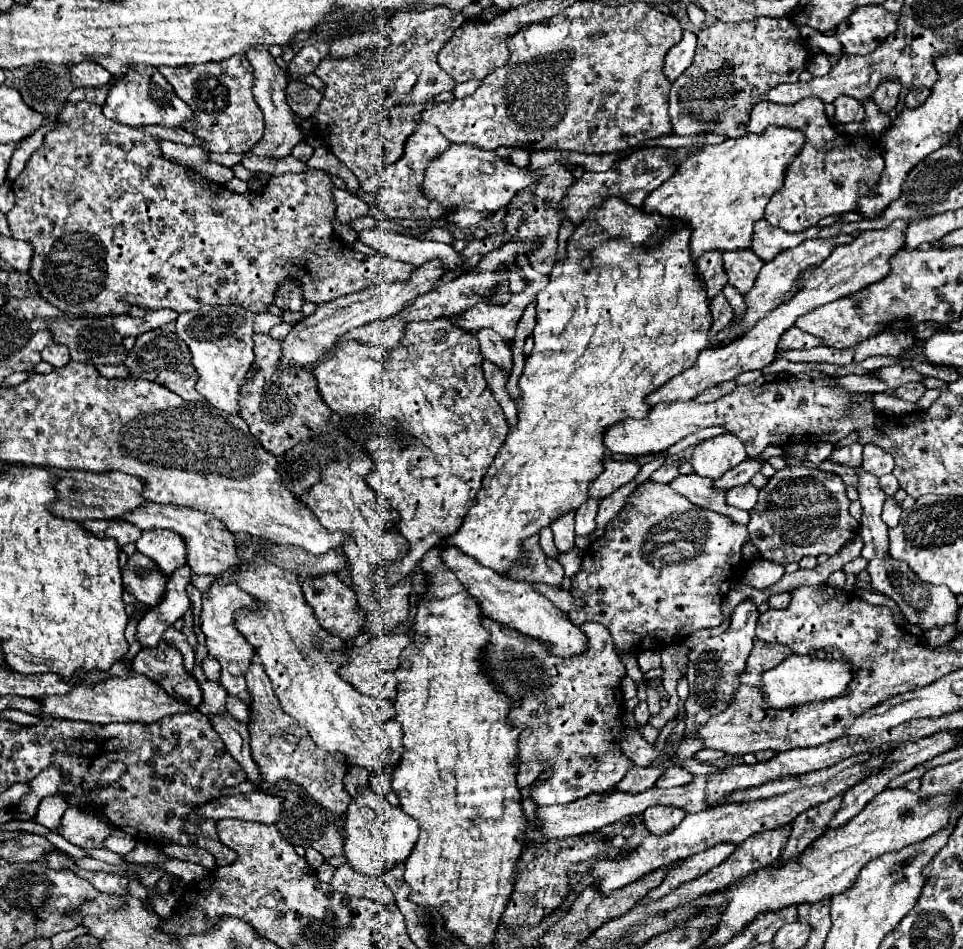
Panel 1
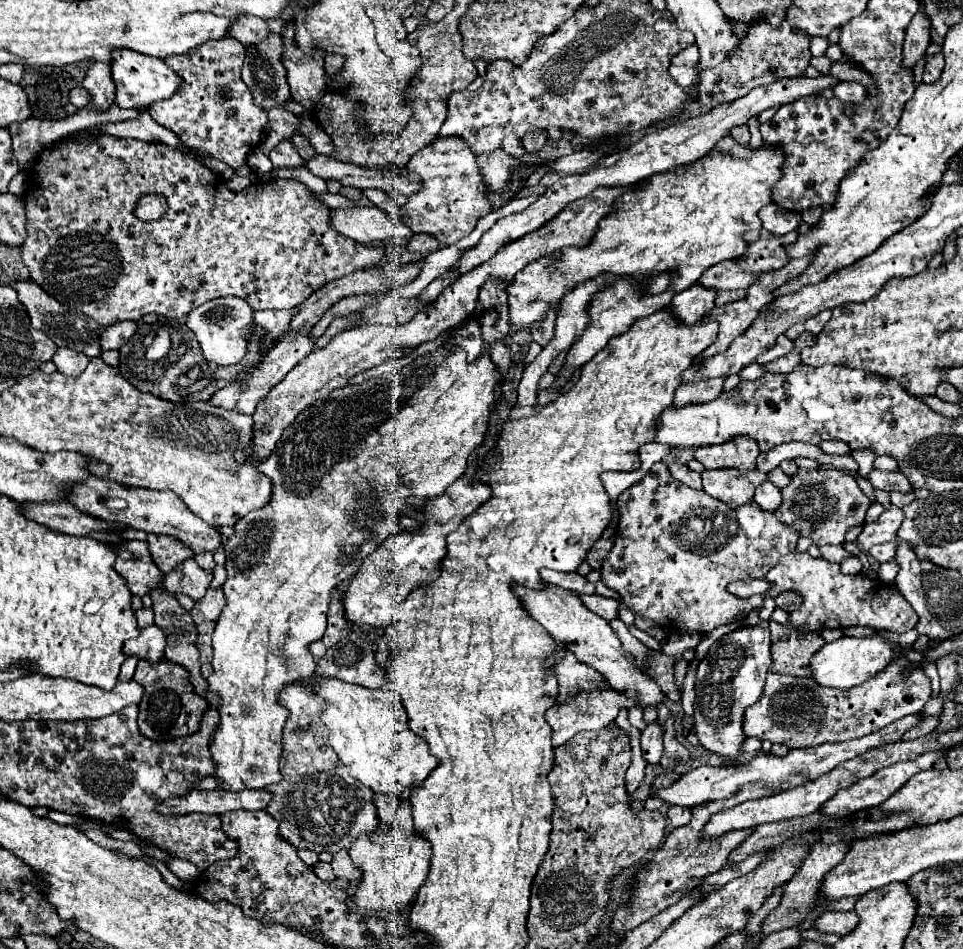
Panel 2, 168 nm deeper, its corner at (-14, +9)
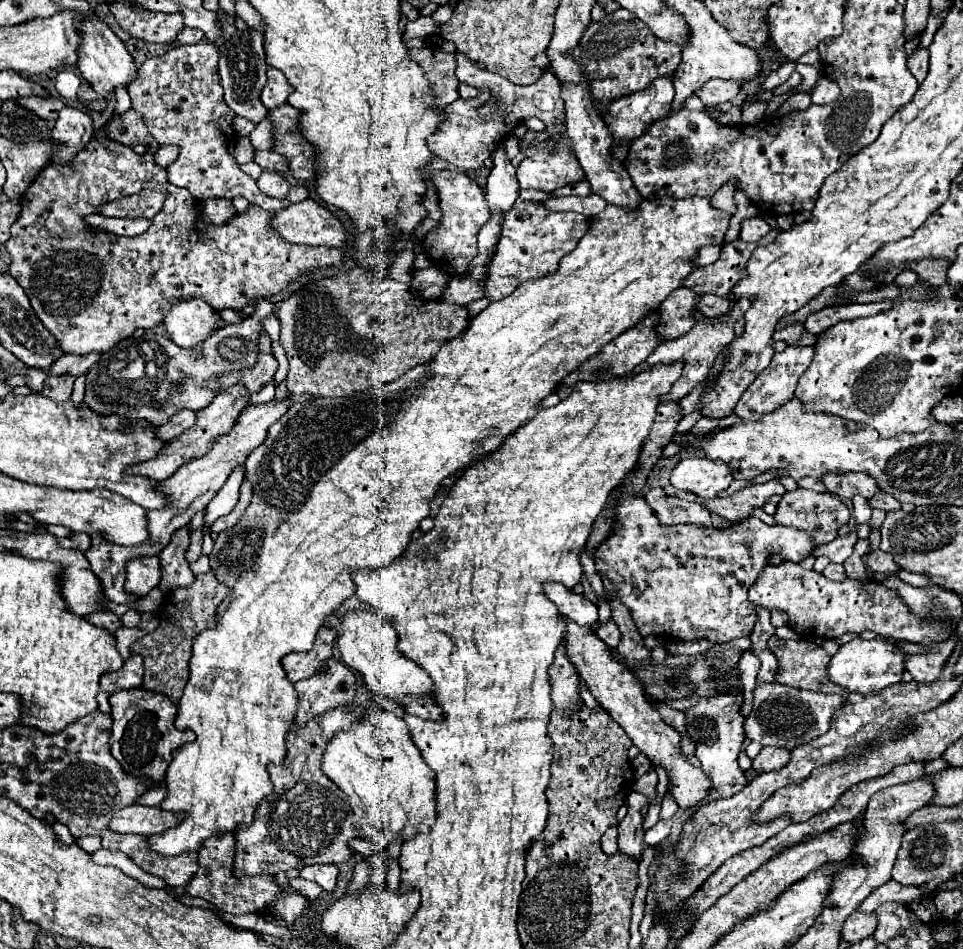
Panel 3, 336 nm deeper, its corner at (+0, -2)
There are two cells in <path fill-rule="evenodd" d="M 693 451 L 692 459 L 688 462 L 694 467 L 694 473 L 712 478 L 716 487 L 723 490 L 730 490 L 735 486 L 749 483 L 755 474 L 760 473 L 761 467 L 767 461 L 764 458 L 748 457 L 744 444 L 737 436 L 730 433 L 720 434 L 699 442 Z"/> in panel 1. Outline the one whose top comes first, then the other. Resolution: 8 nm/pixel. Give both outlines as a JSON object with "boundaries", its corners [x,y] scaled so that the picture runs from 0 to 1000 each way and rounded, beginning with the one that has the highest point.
{"boundaries":[[[[758,456],[748,457],[736,464],[726,466],[720,475],[719,484],[714,487],[721,492],[721,498],[727,502],[734,502],[734,504],[739,504],[741,507],[751,502],[754,496],[763,493],[778,483],[769,464]]],[[[777,483],[766,489],[763,493],[754,496],[754,498],[742,506],[745,514],[758,516],[763,512],[771,512],[778,509],[778,506],[786,498],[789,498],[790,492],[795,488],[793,483]]]]}

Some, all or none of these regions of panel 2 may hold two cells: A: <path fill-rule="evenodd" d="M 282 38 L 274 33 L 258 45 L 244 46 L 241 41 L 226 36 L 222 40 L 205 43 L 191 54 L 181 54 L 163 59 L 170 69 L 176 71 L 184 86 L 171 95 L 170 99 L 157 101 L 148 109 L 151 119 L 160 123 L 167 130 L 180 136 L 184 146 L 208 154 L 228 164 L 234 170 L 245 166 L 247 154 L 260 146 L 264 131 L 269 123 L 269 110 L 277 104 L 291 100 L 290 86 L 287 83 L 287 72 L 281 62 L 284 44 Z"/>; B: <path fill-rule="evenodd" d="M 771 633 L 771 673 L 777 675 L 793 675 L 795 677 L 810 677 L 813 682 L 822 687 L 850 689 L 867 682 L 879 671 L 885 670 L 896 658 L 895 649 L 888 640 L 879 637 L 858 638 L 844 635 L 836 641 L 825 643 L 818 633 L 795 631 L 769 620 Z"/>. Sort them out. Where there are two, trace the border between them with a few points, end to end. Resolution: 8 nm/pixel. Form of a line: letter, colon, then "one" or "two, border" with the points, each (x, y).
A: two, border (247, 46), (240, 75), (253, 96), (253, 100), (259, 106), (268, 110)
B: two, border (825, 643), (809, 659), (807, 663), (809, 675)

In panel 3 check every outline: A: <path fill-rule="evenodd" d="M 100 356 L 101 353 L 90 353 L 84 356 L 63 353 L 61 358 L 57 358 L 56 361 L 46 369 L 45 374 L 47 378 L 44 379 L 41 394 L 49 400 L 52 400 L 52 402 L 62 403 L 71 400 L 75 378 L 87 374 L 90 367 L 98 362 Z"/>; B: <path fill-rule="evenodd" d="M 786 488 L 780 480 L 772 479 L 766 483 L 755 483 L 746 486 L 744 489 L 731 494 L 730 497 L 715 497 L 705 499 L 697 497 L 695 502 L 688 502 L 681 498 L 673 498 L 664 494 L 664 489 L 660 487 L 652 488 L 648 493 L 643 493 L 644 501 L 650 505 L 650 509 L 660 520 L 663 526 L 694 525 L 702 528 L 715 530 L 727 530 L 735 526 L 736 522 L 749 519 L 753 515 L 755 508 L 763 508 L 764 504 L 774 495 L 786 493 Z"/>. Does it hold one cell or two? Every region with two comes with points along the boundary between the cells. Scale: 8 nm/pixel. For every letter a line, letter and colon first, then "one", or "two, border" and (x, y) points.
A: two, border (47, 377), (49, 375), (66, 373), (74, 379)
B: two, border (695, 502), (698, 501), (721, 517), (735, 522)

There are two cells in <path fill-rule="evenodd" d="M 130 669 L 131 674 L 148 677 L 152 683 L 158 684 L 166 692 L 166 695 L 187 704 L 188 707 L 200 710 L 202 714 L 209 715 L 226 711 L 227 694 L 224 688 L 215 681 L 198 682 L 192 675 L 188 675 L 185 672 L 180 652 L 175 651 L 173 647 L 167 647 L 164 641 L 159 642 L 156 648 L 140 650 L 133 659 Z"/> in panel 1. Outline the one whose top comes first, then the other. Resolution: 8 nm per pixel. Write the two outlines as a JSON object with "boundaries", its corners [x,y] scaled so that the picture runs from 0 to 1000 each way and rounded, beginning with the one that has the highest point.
{"boundaries":[[[[170,675],[165,677],[162,683],[145,685],[138,694],[135,705],[136,710],[154,713],[158,720],[164,721],[172,729],[172,732],[194,742],[195,745],[206,747],[211,740],[205,717],[192,708],[187,687],[182,686],[180,682],[173,682]]],[[[214,717],[206,719],[207,727],[210,731],[211,740],[206,744],[210,752],[231,751],[235,749],[235,728],[225,719]]]]}

